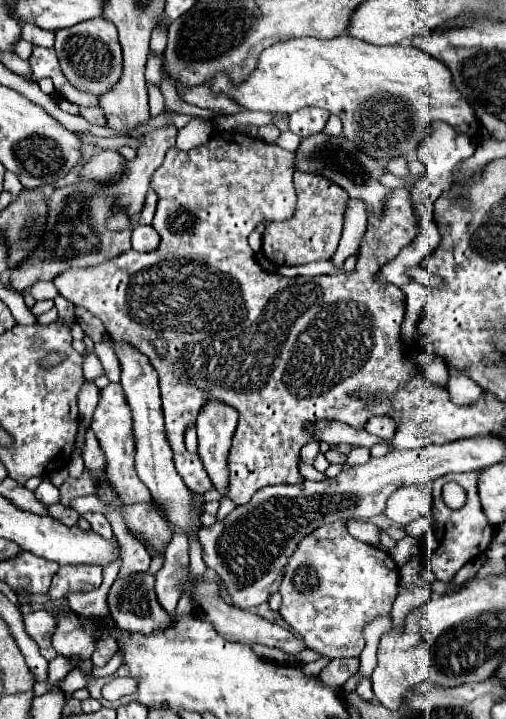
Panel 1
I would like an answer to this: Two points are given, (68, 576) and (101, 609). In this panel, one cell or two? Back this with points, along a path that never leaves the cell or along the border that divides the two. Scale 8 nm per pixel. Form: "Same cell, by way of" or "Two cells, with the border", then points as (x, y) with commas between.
Two cells, with the border (65, 598), (65, 596), (71, 592), (90, 592), (98, 589), (98, 587), (100, 587), (100, 585), (103, 583), (103, 568)

